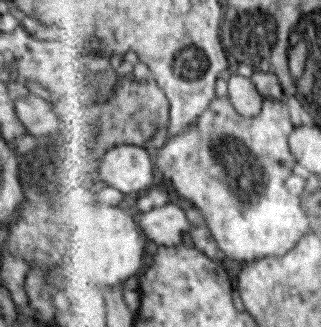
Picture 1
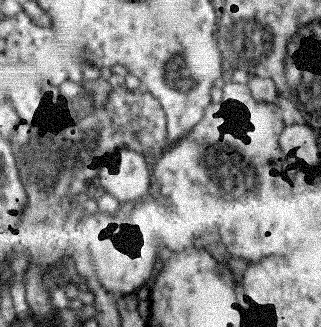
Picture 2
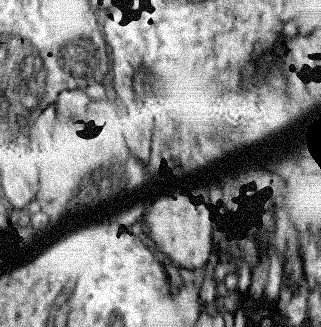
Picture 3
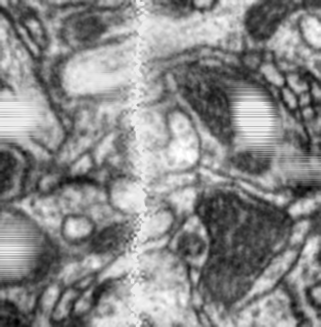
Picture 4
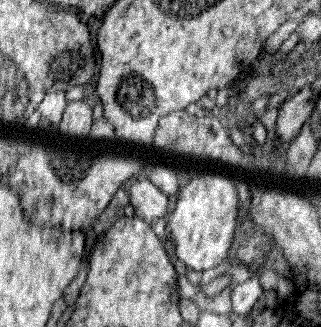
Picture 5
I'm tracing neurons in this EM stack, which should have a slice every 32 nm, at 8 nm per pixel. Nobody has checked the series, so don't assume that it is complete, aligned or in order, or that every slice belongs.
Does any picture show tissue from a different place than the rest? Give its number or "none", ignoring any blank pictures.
4

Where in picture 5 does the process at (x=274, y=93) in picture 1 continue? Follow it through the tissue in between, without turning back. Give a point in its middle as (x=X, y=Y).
(x=51, y=107)

